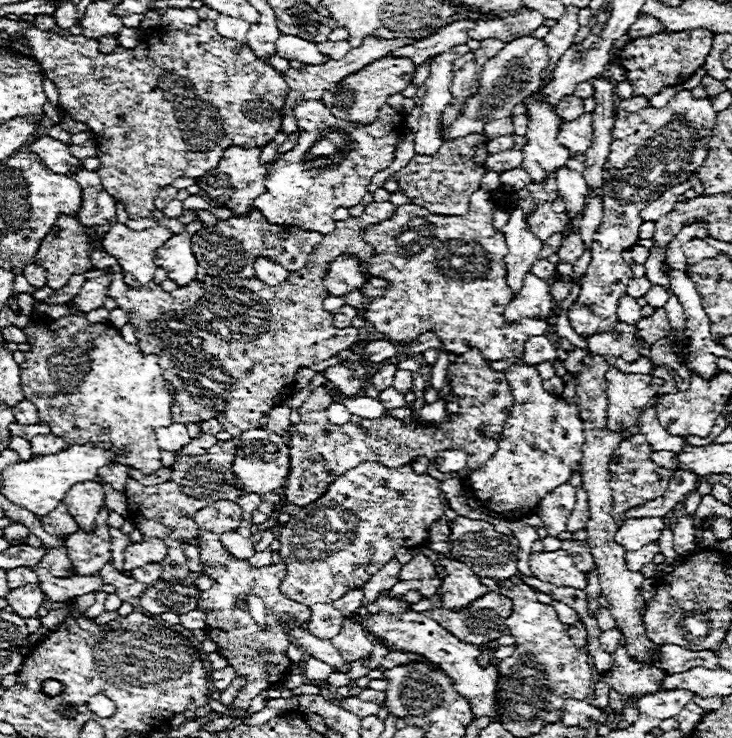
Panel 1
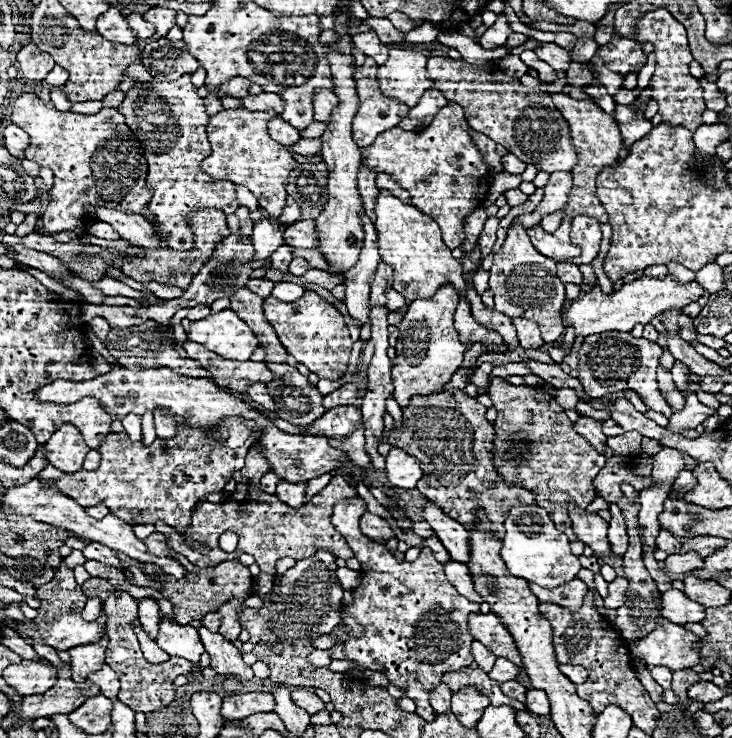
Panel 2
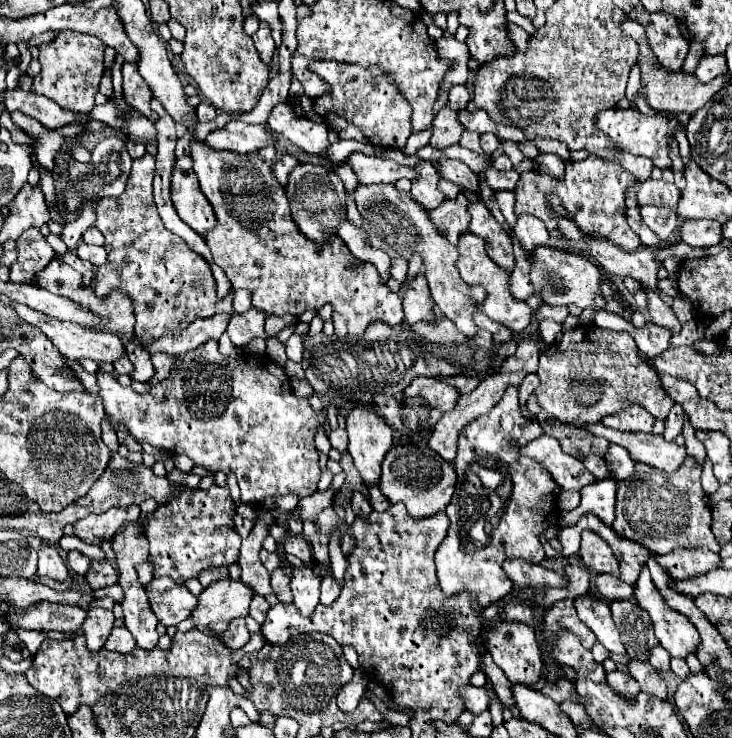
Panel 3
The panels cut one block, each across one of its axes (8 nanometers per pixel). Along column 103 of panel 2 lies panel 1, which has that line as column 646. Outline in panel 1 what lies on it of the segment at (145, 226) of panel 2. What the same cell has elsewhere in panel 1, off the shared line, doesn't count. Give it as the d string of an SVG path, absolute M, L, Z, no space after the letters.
M686 180L684 184L676 184L676 186L672 186L672 188L666 188L648 208L644 208L642 212L640 212L640 218L644 220L644 222L656 222L658 218L662 218L664 214L668 214L672 208L674 208L674 202L676 202L676 196L680 196L680 194L684 194L686 190L690 190L692 188L692 184Z

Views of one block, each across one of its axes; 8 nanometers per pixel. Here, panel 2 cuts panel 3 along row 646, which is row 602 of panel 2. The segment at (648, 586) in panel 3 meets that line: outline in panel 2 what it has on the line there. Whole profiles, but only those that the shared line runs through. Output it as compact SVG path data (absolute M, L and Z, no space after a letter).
M668 590L662 594L664 600L664 610L662 616L674 624L688 624L688 622L702 622L706 618L704 606L690 600L684 592L680 590Z

